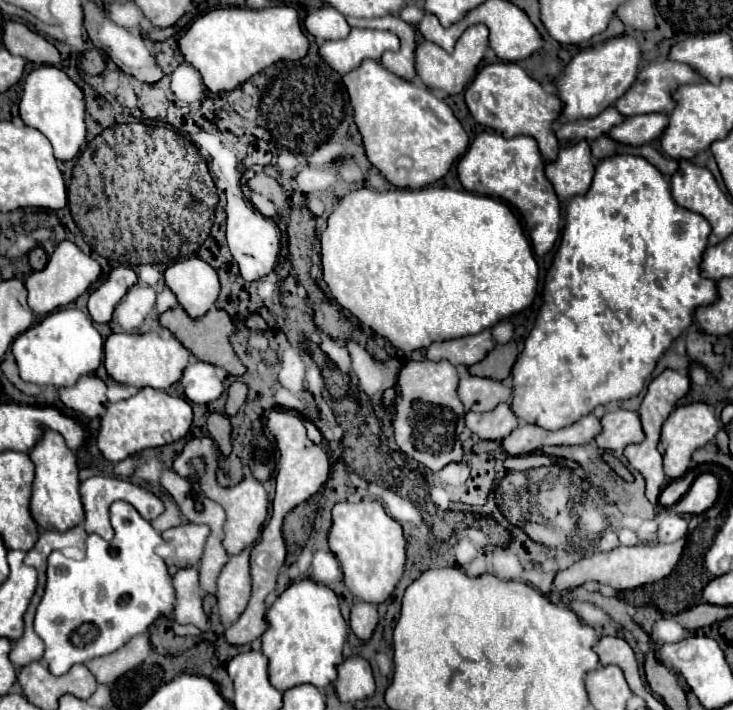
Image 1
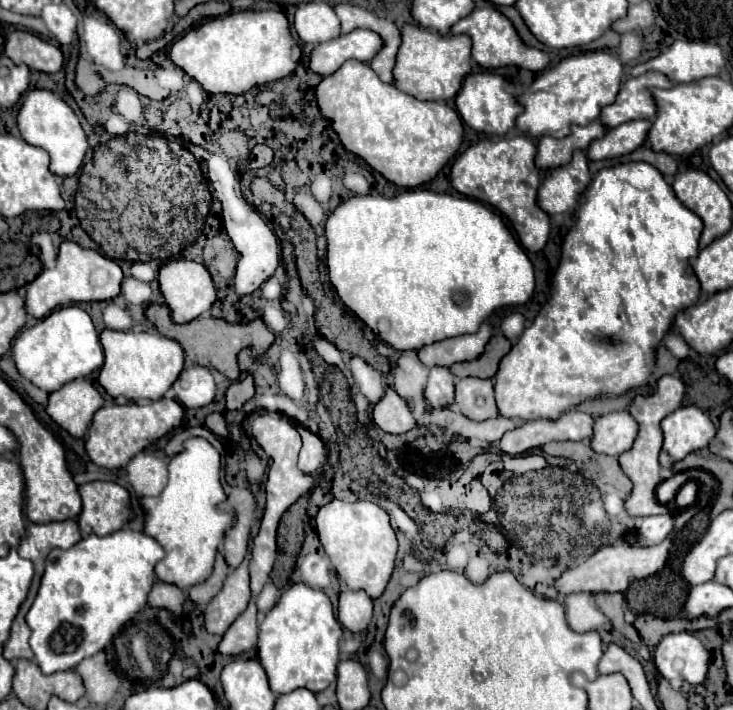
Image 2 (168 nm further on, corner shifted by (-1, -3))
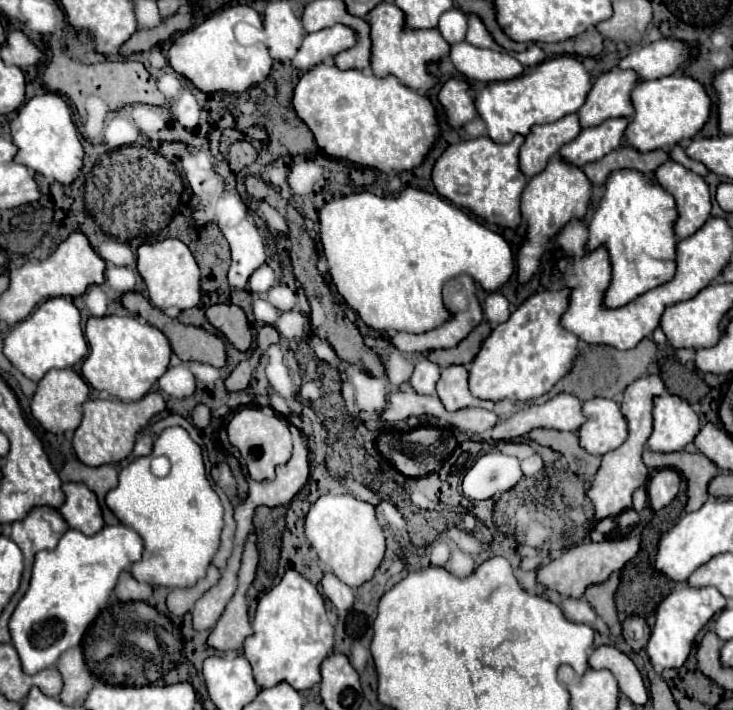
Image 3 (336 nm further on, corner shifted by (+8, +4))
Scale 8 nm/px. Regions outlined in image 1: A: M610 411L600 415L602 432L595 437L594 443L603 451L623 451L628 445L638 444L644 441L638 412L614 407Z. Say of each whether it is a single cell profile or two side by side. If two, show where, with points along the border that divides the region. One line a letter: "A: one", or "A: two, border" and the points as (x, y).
A: one

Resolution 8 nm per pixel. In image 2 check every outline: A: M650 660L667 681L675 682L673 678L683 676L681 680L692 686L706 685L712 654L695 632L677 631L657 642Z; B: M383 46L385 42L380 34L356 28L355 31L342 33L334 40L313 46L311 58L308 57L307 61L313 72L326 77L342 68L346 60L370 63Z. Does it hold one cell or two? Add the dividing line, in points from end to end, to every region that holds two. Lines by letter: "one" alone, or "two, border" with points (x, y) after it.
A: one
B: one

